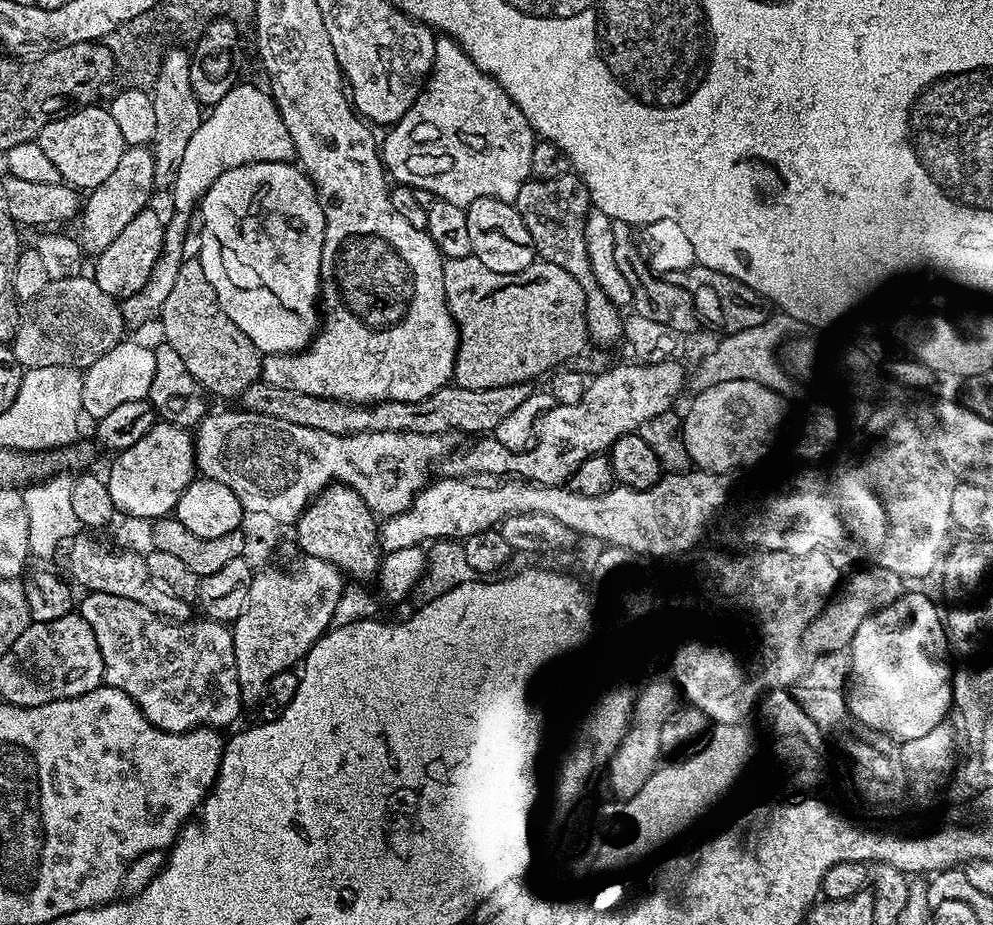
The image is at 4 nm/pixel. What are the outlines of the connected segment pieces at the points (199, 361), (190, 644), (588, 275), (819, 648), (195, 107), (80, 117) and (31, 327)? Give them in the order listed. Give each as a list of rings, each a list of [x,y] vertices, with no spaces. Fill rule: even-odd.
[[[199,259],[182,260],[174,286],[159,310],[159,320],[164,327],[163,343],[174,346],[186,370],[194,374],[209,397],[239,398],[246,386],[261,379],[261,355],[250,338],[246,338],[246,334],[242,334],[242,330],[238,330],[238,326],[234,326],[234,322],[226,318],[226,310],[218,302],[214,286],[210,286]]]
[[[89,592],[83,598],[85,600],[78,604],[78,615],[94,632],[102,654],[103,683],[126,693],[155,728],[163,732],[189,732],[201,726],[224,730],[239,718],[242,705],[229,625],[207,618],[177,622],[146,610],[146,606],[138,606],[138,602],[130,602],[130,598],[117,598],[114,594]]]
[[[569,170],[558,174],[556,178],[537,180],[528,179],[518,190],[518,198],[514,201],[518,214],[522,214],[522,222],[526,222],[526,230],[530,230],[532,245],[536,248],[539,259],[562,266],[570,278],[574,278],[584,291],[584,322],[587,328],[587,339],[597,340],[597,345],[606,346],[610,340],[619,339],[622,334],[622,318],[617,308],[602,294],[602,288],[593,280],[590,264],[586,258],[584,242],[584,215],[589,210],[588,191],[580,177]]]
[[[861,567],[848,581],[841,583],[835,589],[834,595],[827,602],[816,618],[810,621],[804,629],[803,651],[808,654],[843,652],[851,645],[854,634],[858,634],[858,626],[866,622],[878,610],[890,606],[906,591],[906,581],[903,576],[894,574],[894,570],[885,568]]]
[[[172,48],[155,69],[156,81],[150,89],[150,95],[154,102],[154,138],[150,145],[152,157],[154,158],[155,179],[157,181],[167,181],[176,171],[182,160],[182,154],[186,151],[186,146],[193,137],[194,132],[202,119],[202,107],[196,100],[194,92],[190,86],[190,66],[189,53],[183,52],[180,48]]]
[[[80,106],[67,114],[57,115],[38,137],[42,154],[54,162],[57,177],[77,190],[91,190],[106,182],[117,168],[126,147],[111,111],[100,107]]]
[[[84,275],[49,280],[41,293],[21,305],[18,329],[10,347],[26,370],[44,366],[83,370],[125,339],[126,321],[117,297],[99,289],[98,282],[91,275]]]

